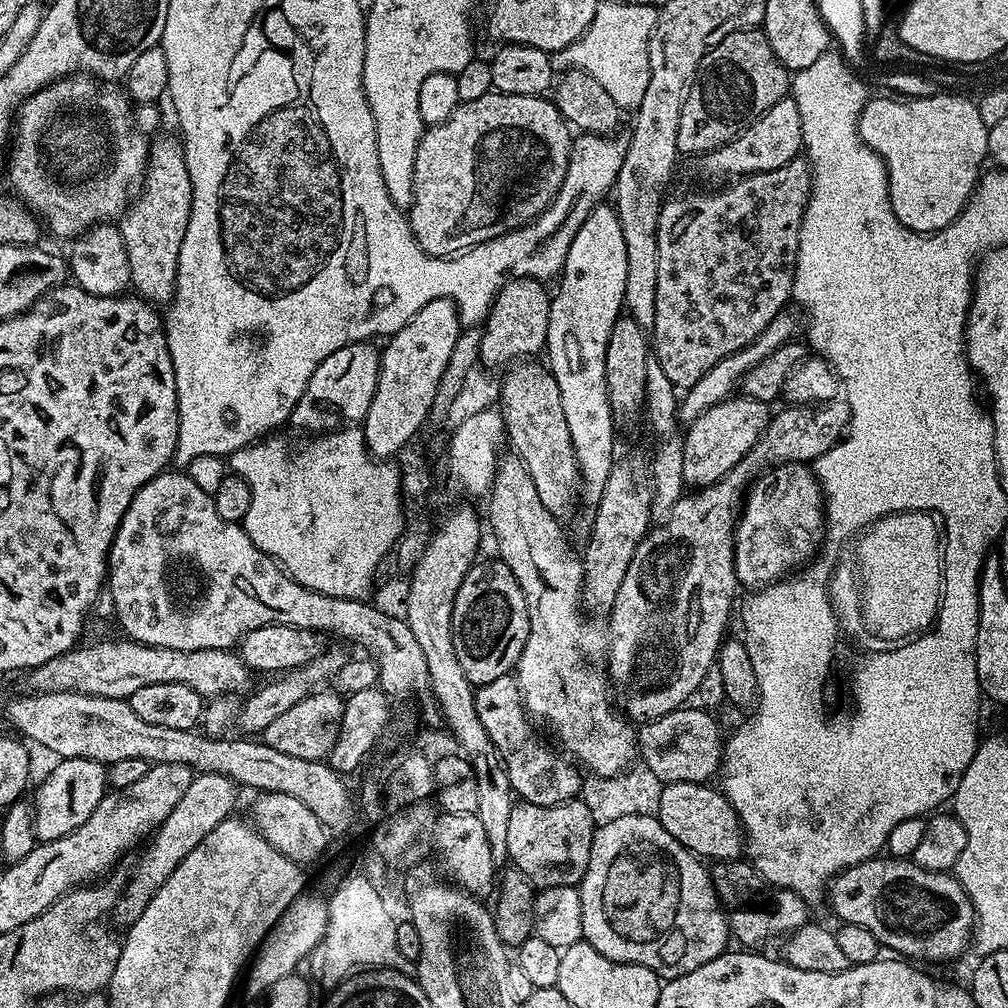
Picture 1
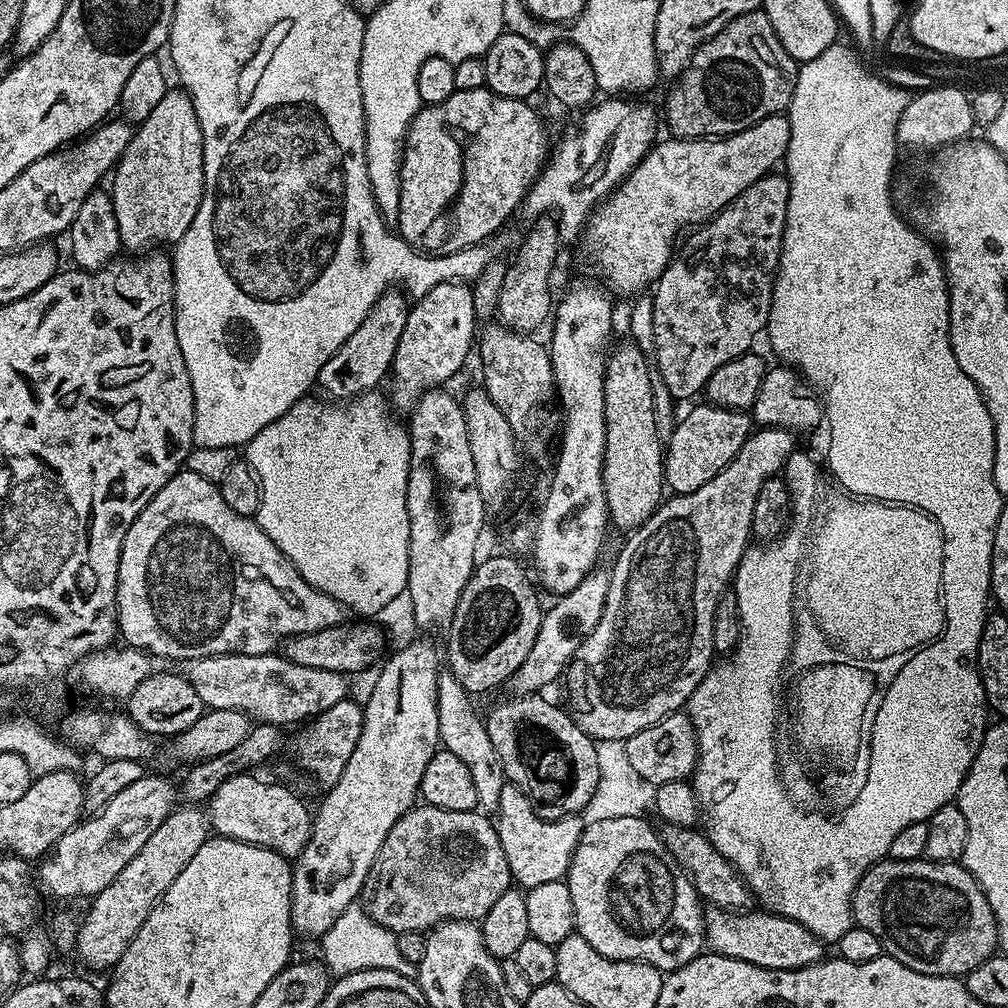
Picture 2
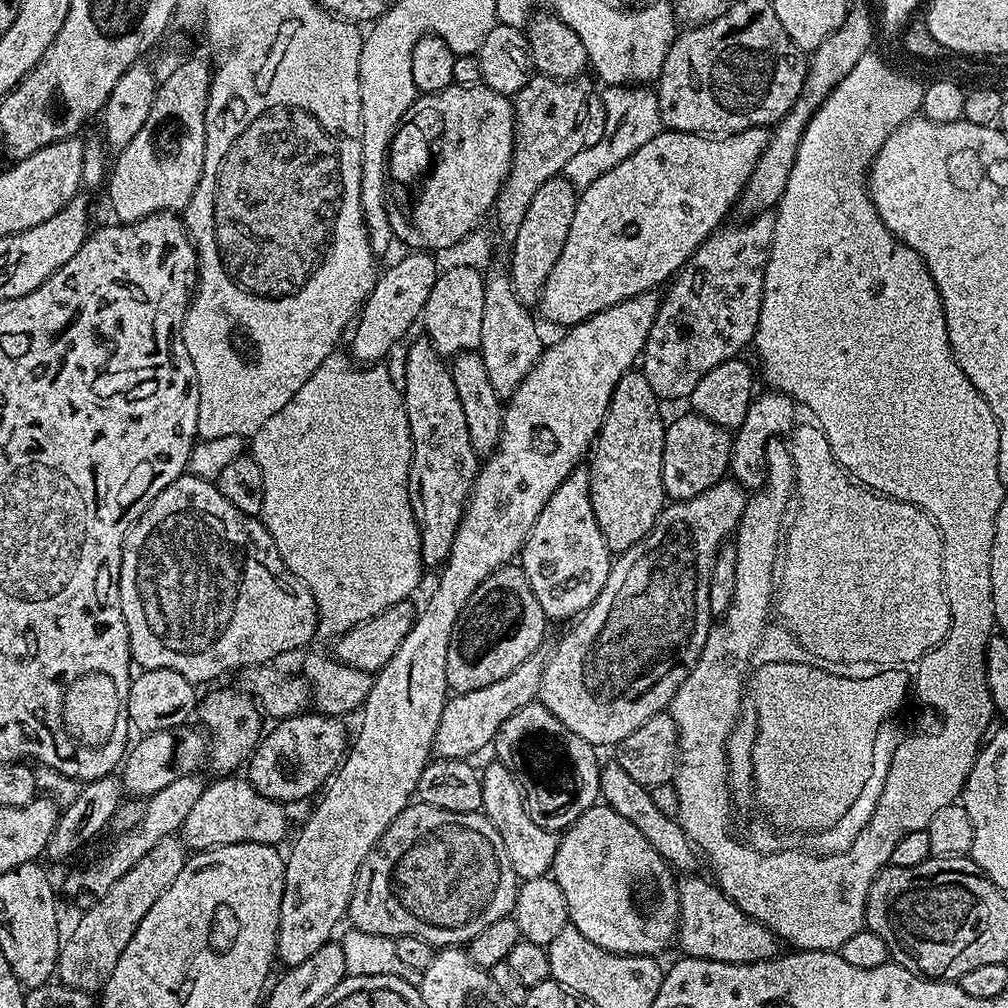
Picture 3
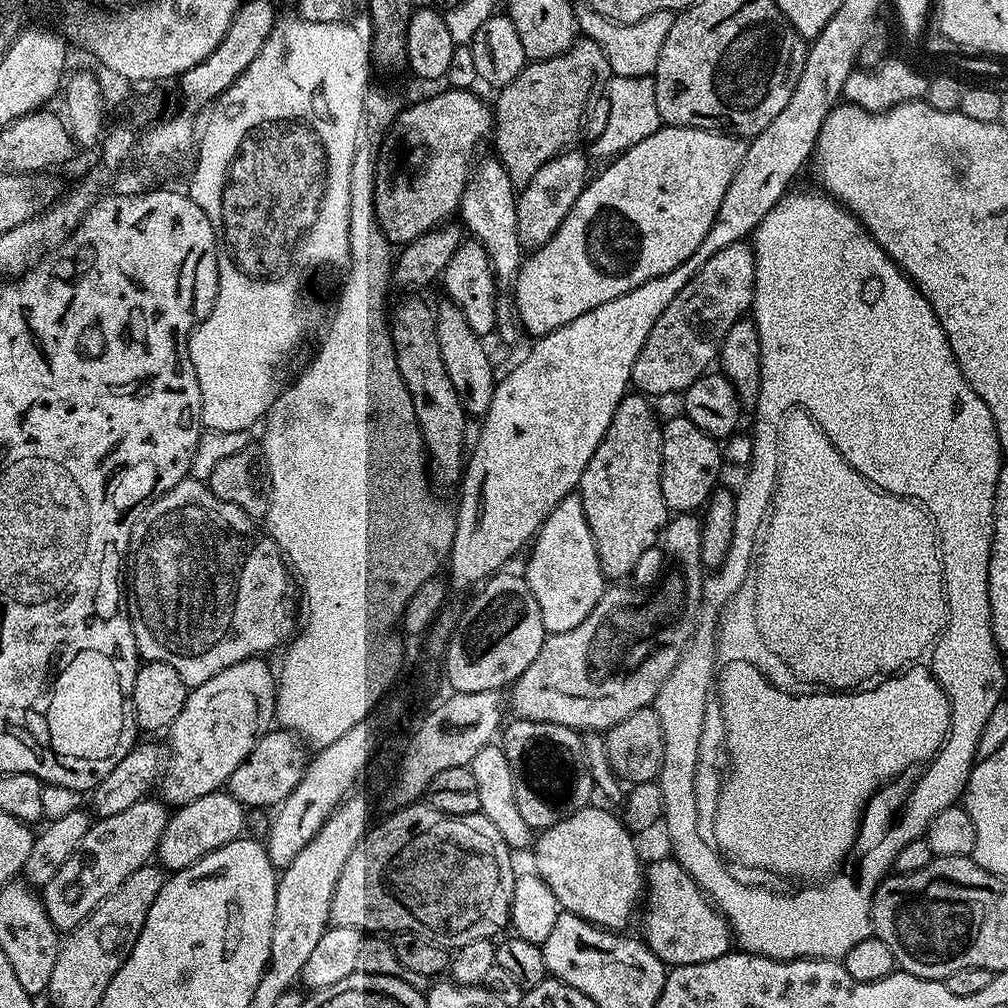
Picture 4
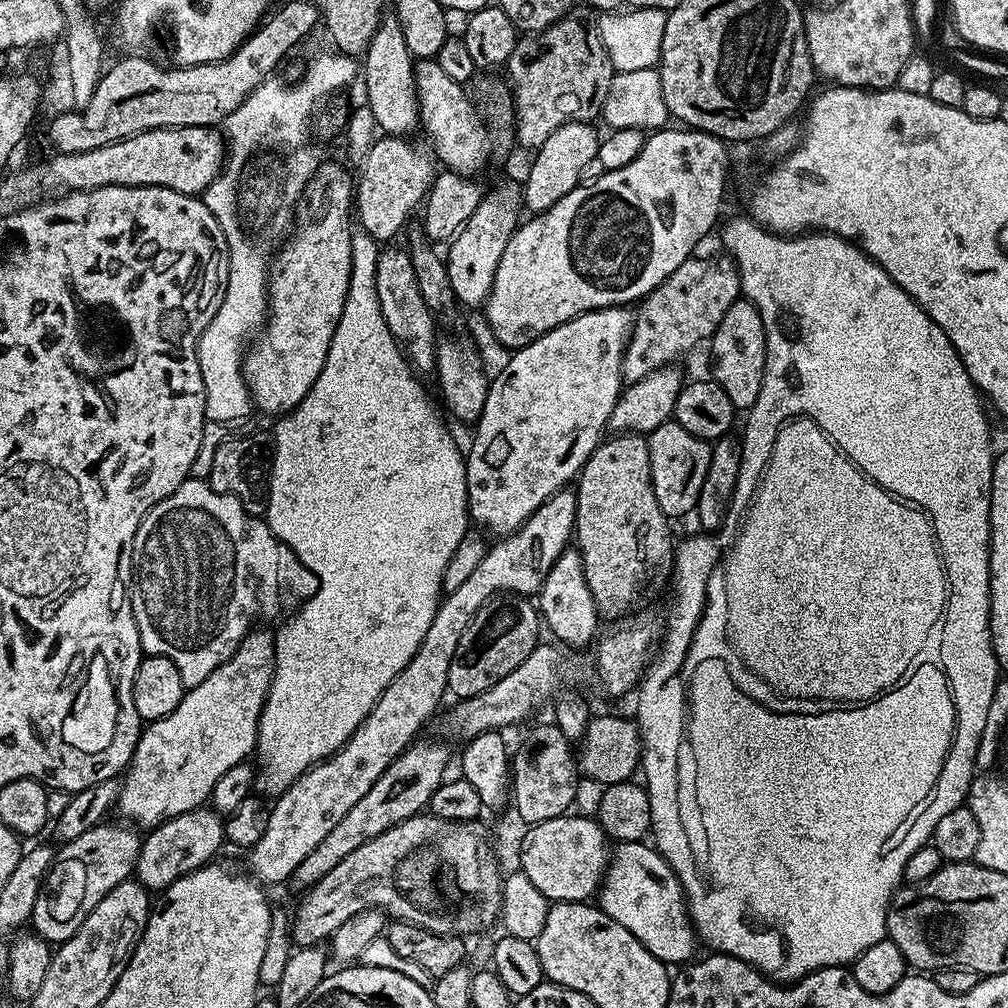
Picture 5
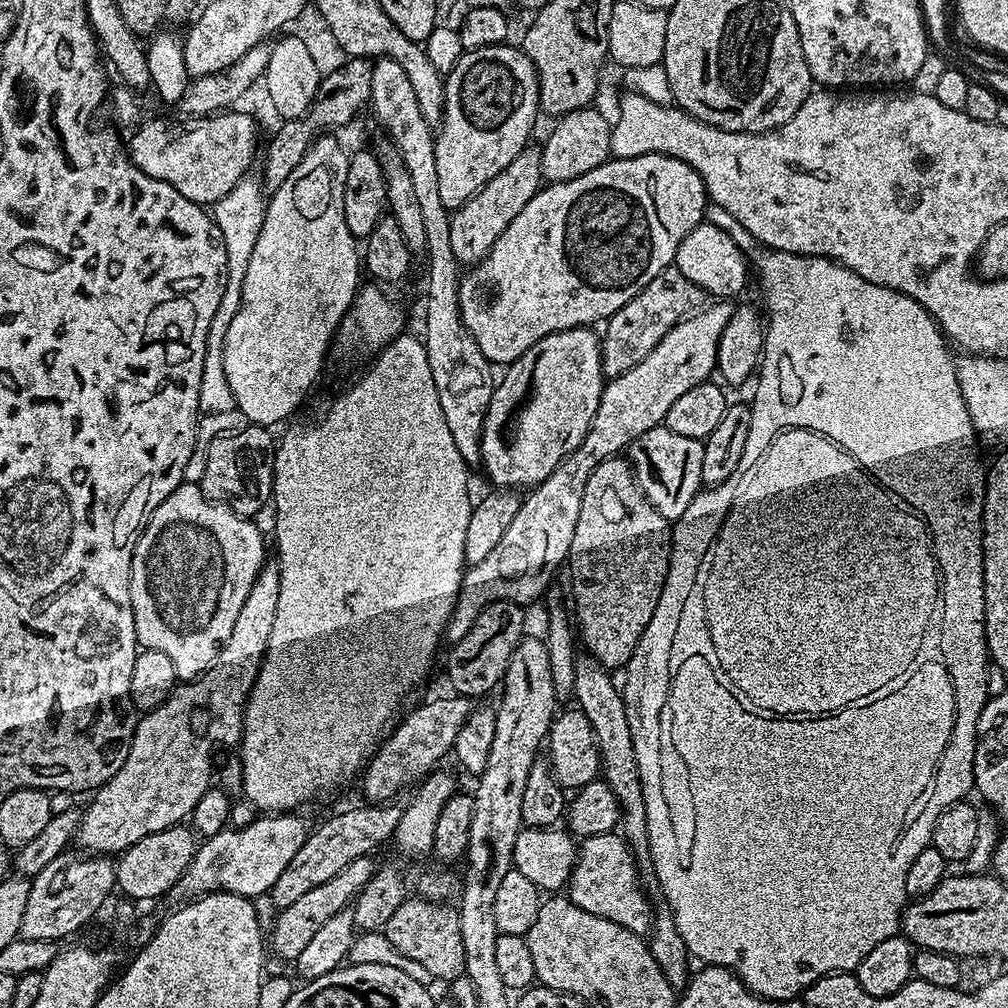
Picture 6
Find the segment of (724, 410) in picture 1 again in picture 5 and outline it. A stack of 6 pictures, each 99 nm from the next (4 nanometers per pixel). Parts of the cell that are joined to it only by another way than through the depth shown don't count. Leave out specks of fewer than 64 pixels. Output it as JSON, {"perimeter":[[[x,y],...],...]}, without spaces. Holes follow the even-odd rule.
{"perimeter":[[[672,418],[647,433],[646,439],[650,450],[650,478],[658,506],[669,518],[684,516],[687,512],[689,515],[698,502],[702,482],[706,482],[706,470],[710,470],[712,444],[690,434],[690,430],[686,430]]]}

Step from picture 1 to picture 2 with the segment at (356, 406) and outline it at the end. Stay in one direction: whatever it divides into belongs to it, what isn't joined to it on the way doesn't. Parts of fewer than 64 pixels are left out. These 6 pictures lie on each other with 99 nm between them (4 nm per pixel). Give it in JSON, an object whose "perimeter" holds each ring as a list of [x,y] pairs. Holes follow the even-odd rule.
{"perimeter":[[[389,290],[380,295],[378,302],[366,314],[362,326],[358,326],[358,330],[354,330],[354,334],[350,334],[350,338],[346,338],[346,342],[342,342],[342,346],[330,358],[330,362],[326,362],[326,366],[322,366],[318,388],[325,392],[325,394],[323,393],[325,397],[336,402],[347,402],[355,397],[363,396],[366,392],[379,389],[381,387],[379,384],[383,380],[385,383],[392,367],[394,350],[398,350],[398,338],[402,338],[402,330],[406,330],[409,307],[409,297],[403,291]]]}

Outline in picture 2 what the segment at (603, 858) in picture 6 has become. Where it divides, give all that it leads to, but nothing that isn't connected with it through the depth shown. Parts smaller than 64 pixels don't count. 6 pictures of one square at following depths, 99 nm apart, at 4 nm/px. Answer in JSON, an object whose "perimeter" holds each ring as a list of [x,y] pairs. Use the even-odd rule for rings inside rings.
{"perimeter":[[[704,909],[704,939],[711,951],[726,958],[738,958],[766,970],[798,970],[825,959],[825,941],[820,940],[802,922],[794,922],[775,912],[759,910]]]}

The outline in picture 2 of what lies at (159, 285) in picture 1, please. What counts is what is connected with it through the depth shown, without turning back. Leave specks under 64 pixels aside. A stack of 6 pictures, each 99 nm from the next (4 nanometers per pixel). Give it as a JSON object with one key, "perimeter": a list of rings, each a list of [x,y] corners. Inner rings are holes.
{"perimeter":[[[169,90],[162,102],[150,110],[148,117],[139,121],[132,141],[117,161],[111,178],[110,195],[114,202],[114,218],[118,218],[121,245],[132,251],[129,253],[144,254],[164,246],[160,244],[175,245],[182,234],[190,230],[190,222],[194,222],[194,214],[198,214],[204,193],[204,143],[198,116],[194,114],[192,99],[187,92]]]}

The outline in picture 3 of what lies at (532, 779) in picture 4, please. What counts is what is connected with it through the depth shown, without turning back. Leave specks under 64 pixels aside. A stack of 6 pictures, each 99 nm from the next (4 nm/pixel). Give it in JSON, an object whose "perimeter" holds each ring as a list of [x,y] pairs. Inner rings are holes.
{"perimeter":[[[533,702],[522,706],[522,710],[510,714],[510,718],[506,718],[506,722],[502,722],[498,730],[494,741],[495,748],[495,759],[504,764],[506,770],[510,770],[512,777],[519,782],[530,818],[534,818],[538,826],[547,828],[549,832],[559,833],[569,828],[583,812],[590,810],[593,804],[601,799],[602,760],[596,757],[597,749],[582,738],[578,738],[574,730],[566,730],[566,726],[562,726],[562,722],[558,722],[558,718],[554,718],[554,714],[550,714],[550,710],[546,710],[544,704]]]}

